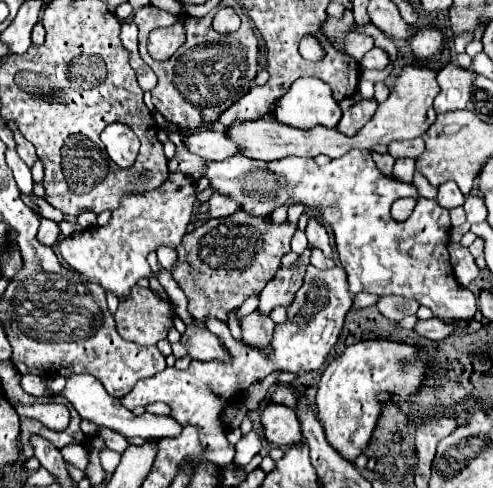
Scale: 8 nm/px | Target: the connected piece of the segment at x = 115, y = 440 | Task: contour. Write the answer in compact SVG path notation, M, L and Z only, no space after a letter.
M99 428L99 430L97 430L97 436L105 440L105 446L107 446L107 448L121 448L121 452L123 452L123 450L129 446L129 442L127 442L125 438L121 438L117 432L107 430L107 428Z

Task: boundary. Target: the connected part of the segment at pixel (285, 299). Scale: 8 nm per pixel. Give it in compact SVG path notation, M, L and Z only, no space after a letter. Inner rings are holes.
M305 250L295 268L279 268L275 278L261 290L257 306L257 312L261 316L269 316L271 310L277 306L289 308L293 304L295 292L299 290L299 284L303 280L303 268L309 264L309 256L311 252Z

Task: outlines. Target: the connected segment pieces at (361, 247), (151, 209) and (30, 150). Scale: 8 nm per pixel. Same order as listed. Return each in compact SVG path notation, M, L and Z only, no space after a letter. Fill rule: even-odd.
M351 150L345 156L331 160L327 166L317 166L313 158L281 158L273 162L263 162L263 160L253 160L245 158L241 154L229 156L227 160L221 162L207 162L205 164L205 178L209 180L209 186L233 198L241 210L245 210L251 216L269 220L273 210L279 206L293 206L293 204L303 204L307 210L313 210L323 224L333 228L335 234L335 244L339 250L339 260L341 266L347 270L349 276L349 290L351 294L357 292L371 292L377 296L389 296L397 294L403 298L413 298L419 304L431 308L433 316L445 322L447 326L457 326L461 322L469 322L477 310L475 302L477 298L469 288L463 288L457 284L449 260L449 232L451 232L451 220L449 212L439 206L437 200L429 200L419 196L417 188L413 184L401 182L393 176L385 176L379 172L377 164L371 158L369 150ZM401 196L413 196L417 200L417 206L413 214L405 222L395 222L389 214L391 204L395 198Z
M175 172L169 174L169 180L161 188L145 192L141 196L123 198L121 208L113 212L113 218L107 226L93 226L79 236L59 242L63 260L85 280L97 280L119 300L129 298L131 288L137 284L137 280L149 278L151 274L147 254L160 245L175 248L187 232L195 204L193 184L195 180L185 178L181 172Z
M15 128L15 142L17 142L17 154L21 156L21 160L31 168L35 162L37 162L37 154L35 154L35 148L19 134L19 130Z

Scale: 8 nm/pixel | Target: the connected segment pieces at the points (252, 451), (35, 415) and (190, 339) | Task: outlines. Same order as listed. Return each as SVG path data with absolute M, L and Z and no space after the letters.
M249 432L249 436L241 438L237 444L235 444L235 462L237 464L249 464L251 458L261 450L261 436L257 432Z
M47 402L47 404L35 404L33 408L25 408L23 404L15 404L13 408L19 418L39 420L51 430L65 430L69 426L69 410L65 404Z
M205 326L187 328L185 334L181 336L181 344L187 348L189 356L195 360L203 360L203 362L209 362L209 360L227 362L227 360L231 360L231 354L223 346L223 342L215 334L211 334Z

